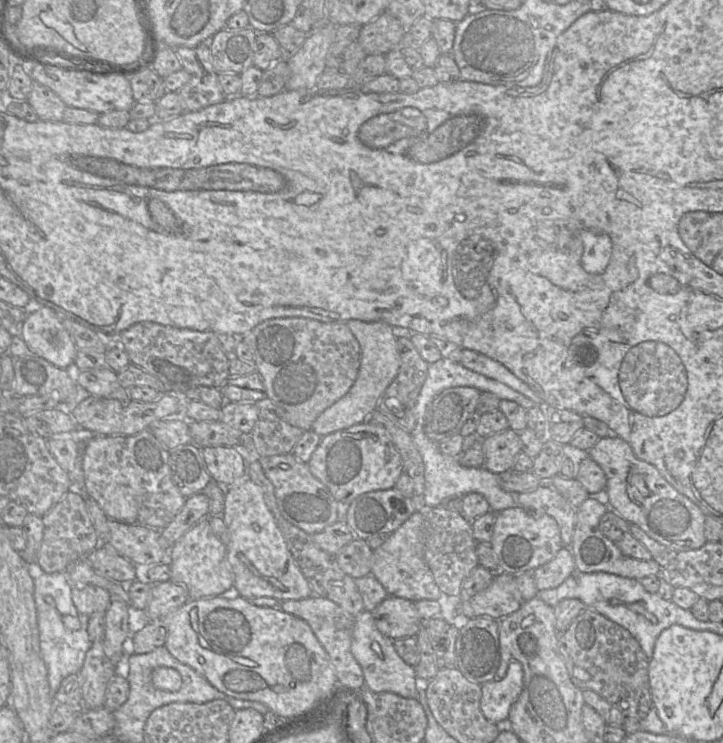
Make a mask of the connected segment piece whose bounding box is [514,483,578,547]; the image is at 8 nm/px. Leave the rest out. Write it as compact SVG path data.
M548 483L514 495L516 506L534 512L531 514L547 514L553 517L559 526L563 547L570 547L578 507L572 505Z

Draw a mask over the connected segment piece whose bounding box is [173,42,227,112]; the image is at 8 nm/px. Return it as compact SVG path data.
M202 42L194 48L173 49L183 69L190 74L189 81L176 91L184 112L198 111L227 99L212 65L209 42Z

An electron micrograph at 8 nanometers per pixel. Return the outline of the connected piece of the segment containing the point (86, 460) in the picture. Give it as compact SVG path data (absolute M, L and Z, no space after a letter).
M149 428L129 436L94 435L83 445L84 495L94 499L110 519L161 531L172 521L186 501L172 480L169 454L170 451L157 440Z

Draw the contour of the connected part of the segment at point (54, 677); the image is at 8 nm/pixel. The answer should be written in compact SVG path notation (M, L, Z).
M36 572L34 600L41 657L47 667L48 682L55 694L64 678L79 673L92 642L88 635L89 616L80 613L72 600L72 584L65 572Z

